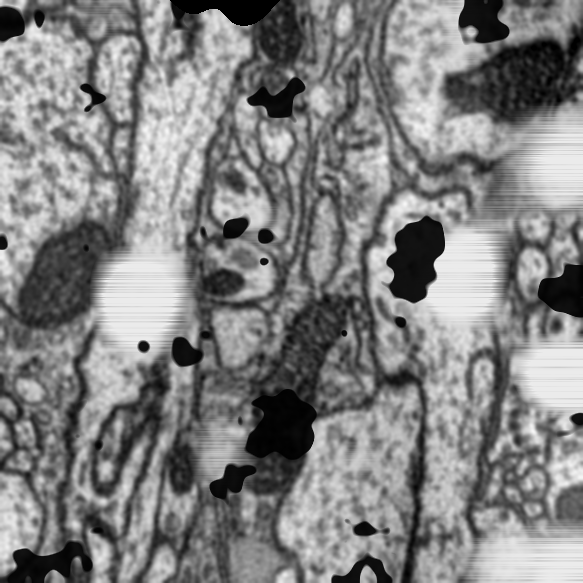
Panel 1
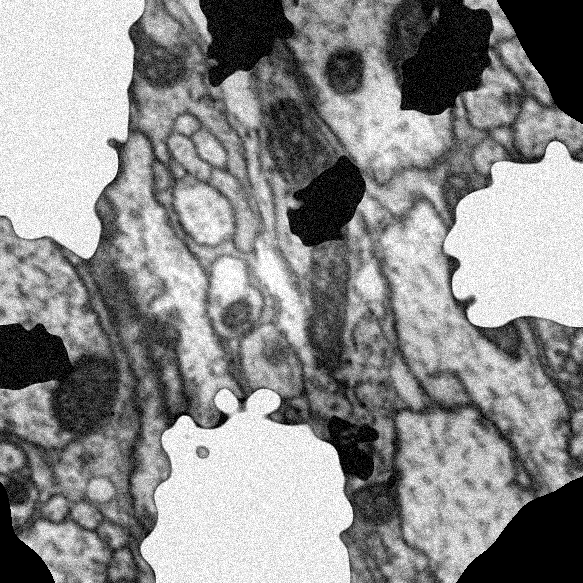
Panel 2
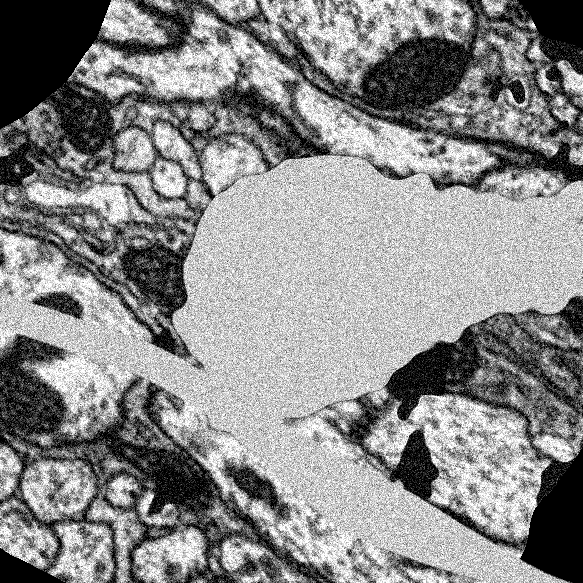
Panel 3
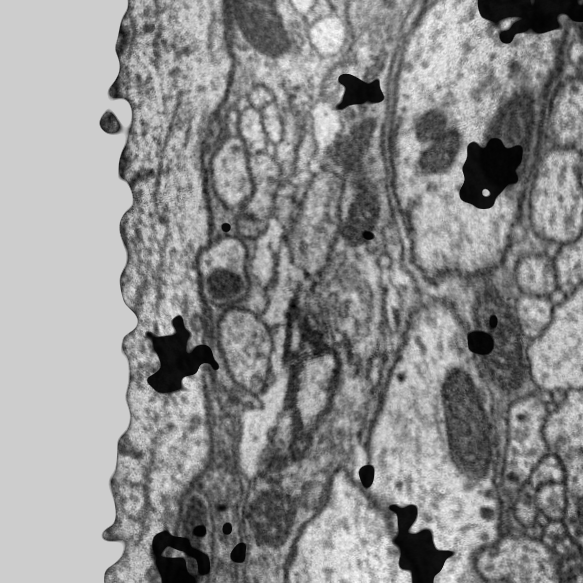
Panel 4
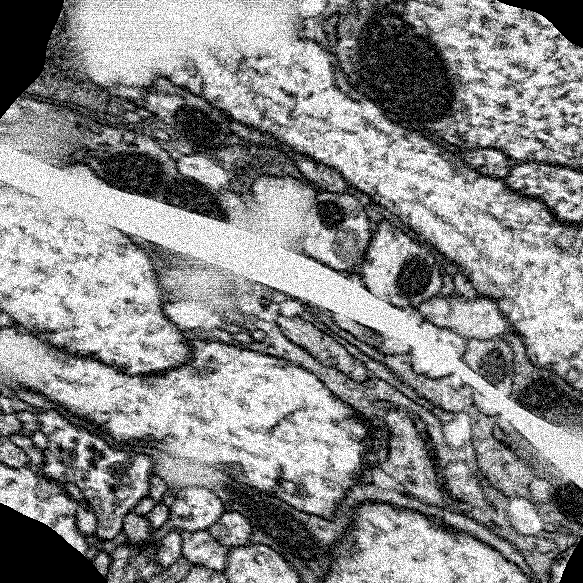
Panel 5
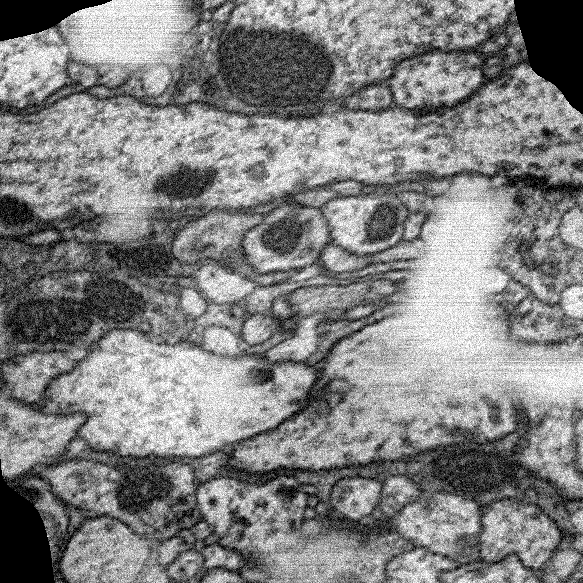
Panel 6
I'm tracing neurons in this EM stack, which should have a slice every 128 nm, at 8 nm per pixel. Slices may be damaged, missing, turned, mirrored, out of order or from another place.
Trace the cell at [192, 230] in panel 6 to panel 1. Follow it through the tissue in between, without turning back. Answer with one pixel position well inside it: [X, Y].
[240, 327]

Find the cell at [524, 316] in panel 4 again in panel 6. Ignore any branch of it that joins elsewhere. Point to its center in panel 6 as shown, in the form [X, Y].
[355, 498]

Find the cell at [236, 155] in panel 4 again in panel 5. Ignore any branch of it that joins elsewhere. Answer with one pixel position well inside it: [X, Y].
[391, 267]

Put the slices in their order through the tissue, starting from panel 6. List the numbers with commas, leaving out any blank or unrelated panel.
6, 5, 1, 3, 2, 4

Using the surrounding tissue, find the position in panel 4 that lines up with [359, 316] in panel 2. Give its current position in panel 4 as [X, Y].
[348, 334]

